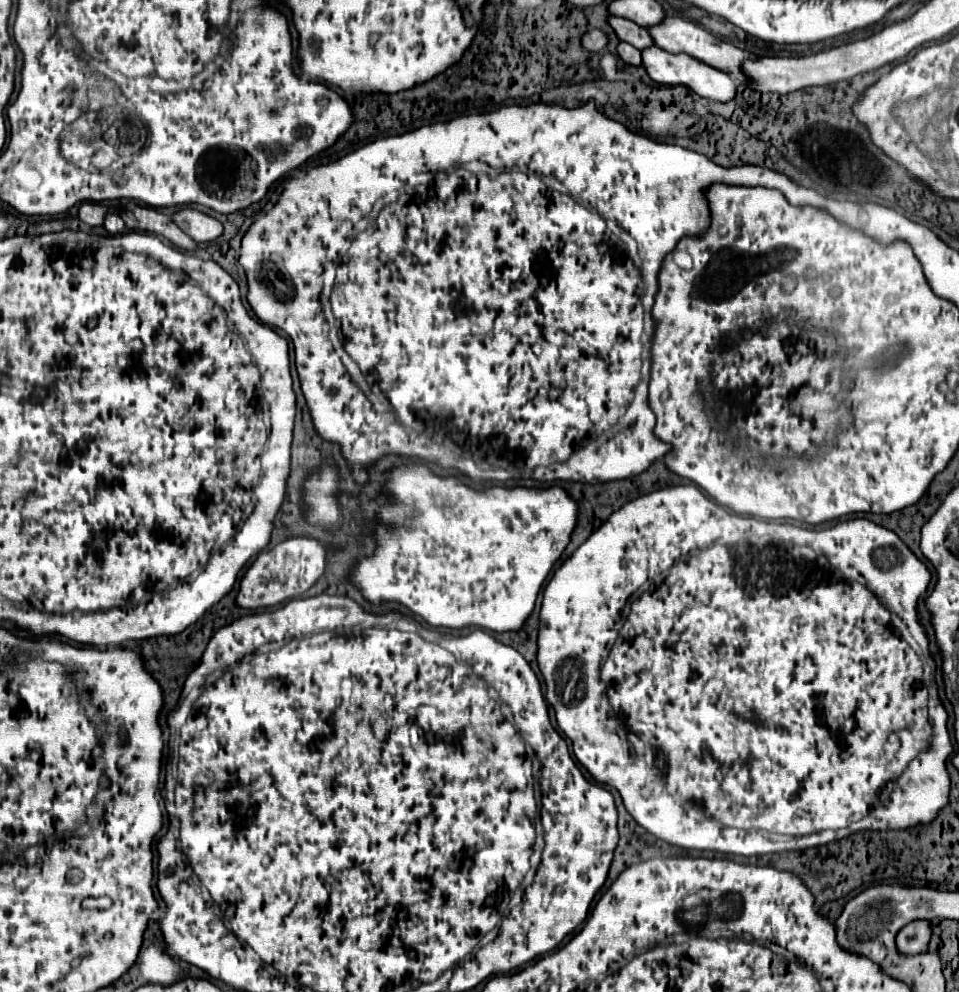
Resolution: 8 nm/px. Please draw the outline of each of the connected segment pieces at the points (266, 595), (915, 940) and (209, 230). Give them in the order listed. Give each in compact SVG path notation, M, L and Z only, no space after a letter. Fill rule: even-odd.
M293 537L267 553L261 553L251 567L245 571L239 593L237 593L237 607L241 609L265 609L275 607L295 597L301 597L325 571L325 549L319 541L307 537Z
M913 921L899 931L897 947L905 955L919 955L919 953L927 951L929 937L931 937L929 921Z
M183 207L181 211L177 211L173 215L173 221L197 243L209 243L223 235L223 225L217 219L191 207Z

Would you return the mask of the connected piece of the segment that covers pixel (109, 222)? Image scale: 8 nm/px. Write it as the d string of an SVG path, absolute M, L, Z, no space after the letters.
M107 215L103 227L105 227L111 235L119 235L119 233L125 231L125 223L123 223L123 219L121 219L119 215Z

